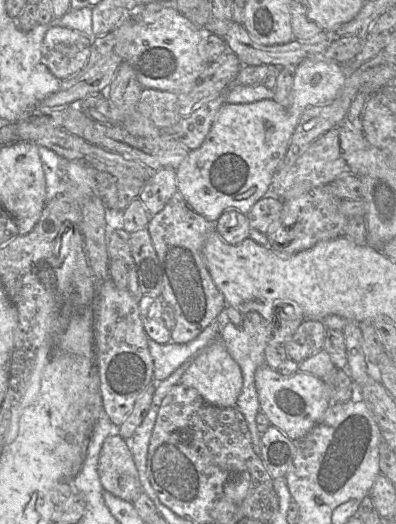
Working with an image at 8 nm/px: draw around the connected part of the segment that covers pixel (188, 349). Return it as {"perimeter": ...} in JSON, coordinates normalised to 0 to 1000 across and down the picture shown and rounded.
{"perimeter":[[[538,613],[492,647],[470,656],[429,653],[409,658],[374,645],[374,664],[386,685],[386,729],[424,721],[447,702],[520,664],[553,643],[556,616]]]}

